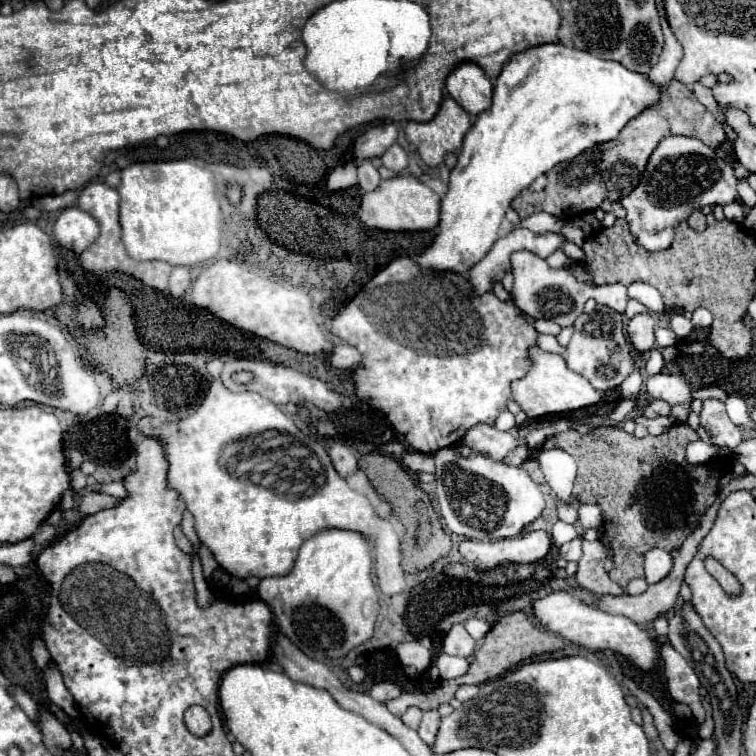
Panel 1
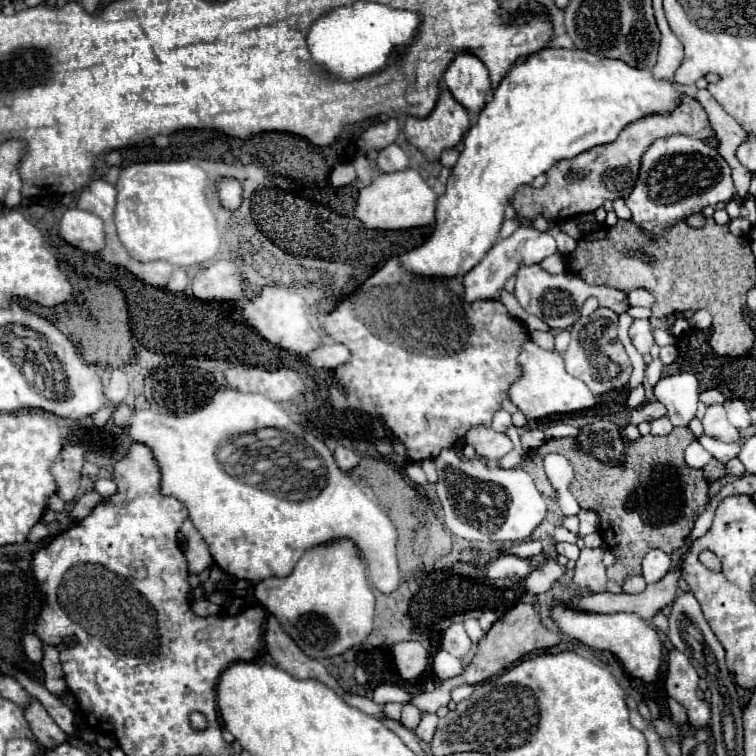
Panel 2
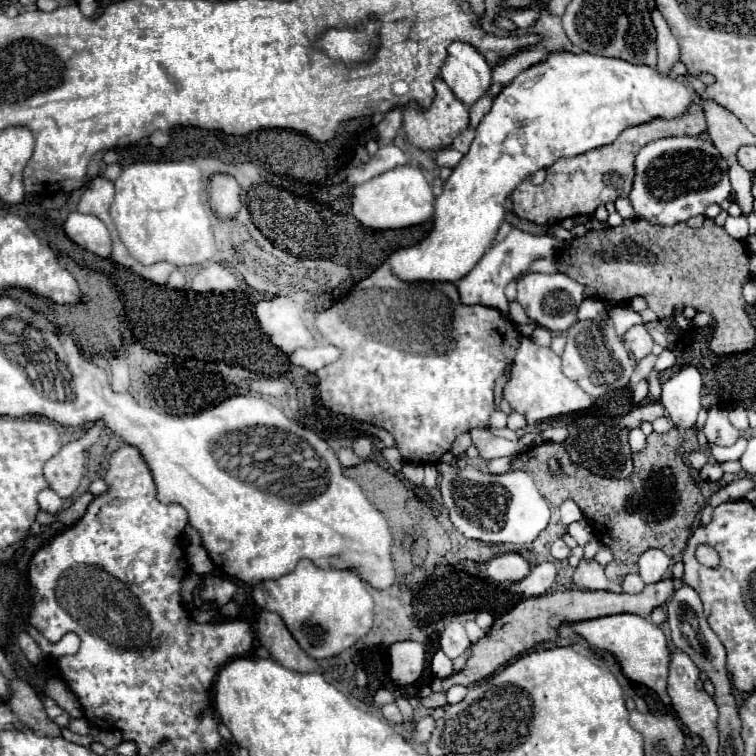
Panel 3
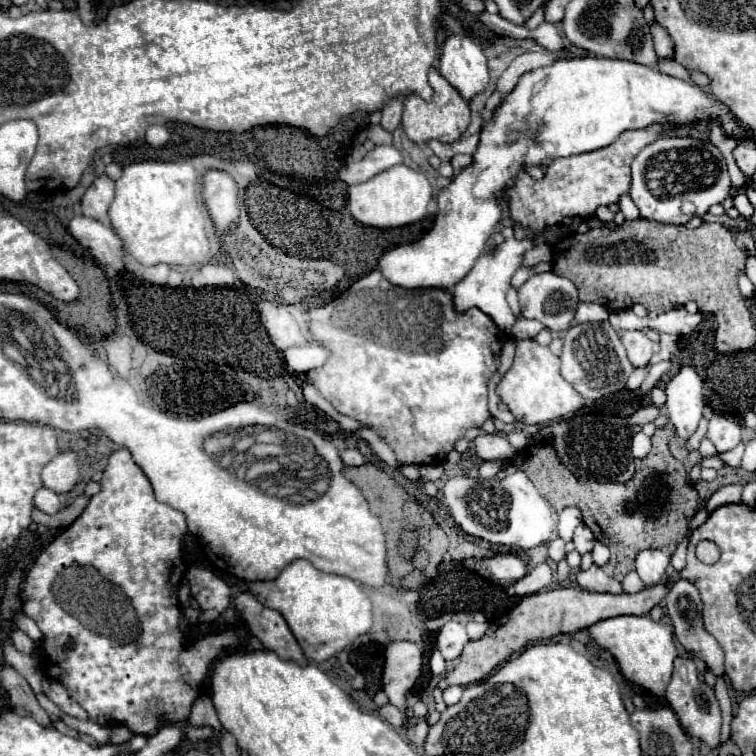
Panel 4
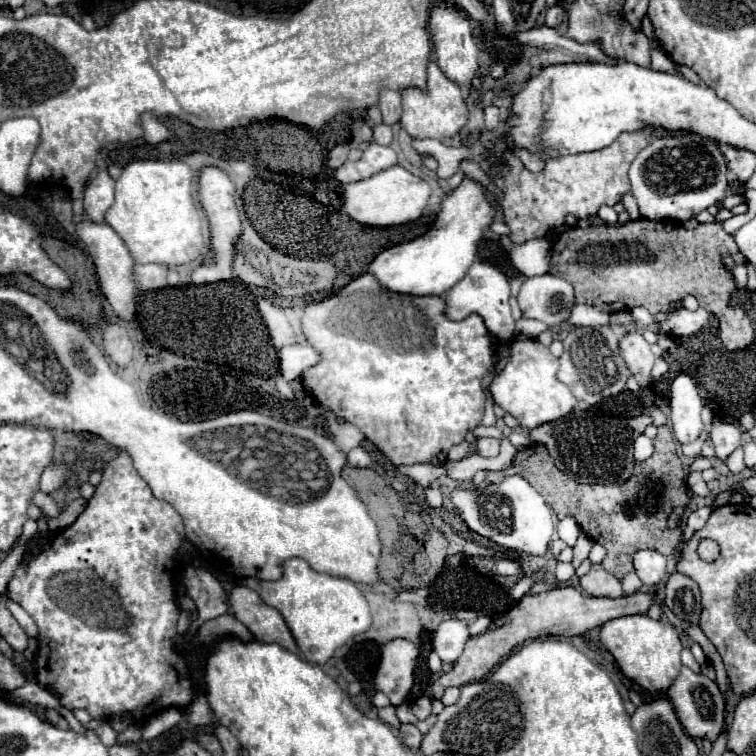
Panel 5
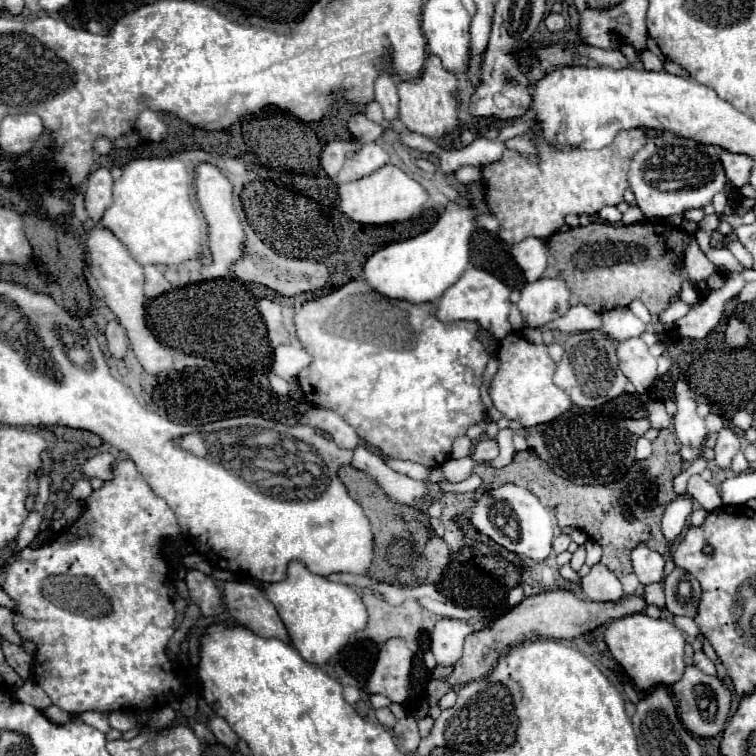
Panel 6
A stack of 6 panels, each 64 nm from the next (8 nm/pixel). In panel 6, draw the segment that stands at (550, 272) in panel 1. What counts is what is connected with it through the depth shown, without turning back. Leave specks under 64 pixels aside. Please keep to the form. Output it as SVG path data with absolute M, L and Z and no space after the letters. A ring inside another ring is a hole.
M540 278L520 290L518 308L528 326L538 328L566 314L570 308L570 290L560 278Z

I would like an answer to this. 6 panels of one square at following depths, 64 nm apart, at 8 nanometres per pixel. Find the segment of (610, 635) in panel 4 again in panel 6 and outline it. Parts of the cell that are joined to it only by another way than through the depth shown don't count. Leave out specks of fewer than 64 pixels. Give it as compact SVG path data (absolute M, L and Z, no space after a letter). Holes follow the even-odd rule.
M640 612L612 620L604 632L604 642L608 644L612 656L624 668L628 678L640 690L654 690L658 686L670 688L684 674L684 634L664 618L654 620Z

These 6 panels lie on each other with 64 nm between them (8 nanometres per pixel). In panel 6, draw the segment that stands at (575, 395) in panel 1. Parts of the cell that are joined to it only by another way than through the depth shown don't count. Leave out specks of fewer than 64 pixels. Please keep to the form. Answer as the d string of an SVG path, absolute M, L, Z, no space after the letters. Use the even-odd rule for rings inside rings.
M508 334L500 342L498 350L500 368L490 384L490 398L494 406L508 418L522 424L522 428L534 428L538 424L552 422L572 408L570 396L552 382L556 364L548 354L548 346L532 344L520 334Z

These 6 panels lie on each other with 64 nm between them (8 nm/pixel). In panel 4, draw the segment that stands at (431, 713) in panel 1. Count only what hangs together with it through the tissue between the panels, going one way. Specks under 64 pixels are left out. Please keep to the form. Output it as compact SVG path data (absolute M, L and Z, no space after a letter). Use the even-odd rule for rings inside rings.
M422 718L422 720L418 720L412 728L408 728L406 736L408 736L408 740L410 740L412 744L422 746L422 744L424 744L424 740L426 740L426 736L428 736L428 730L430 730L430 726L428 726L426 718Z

